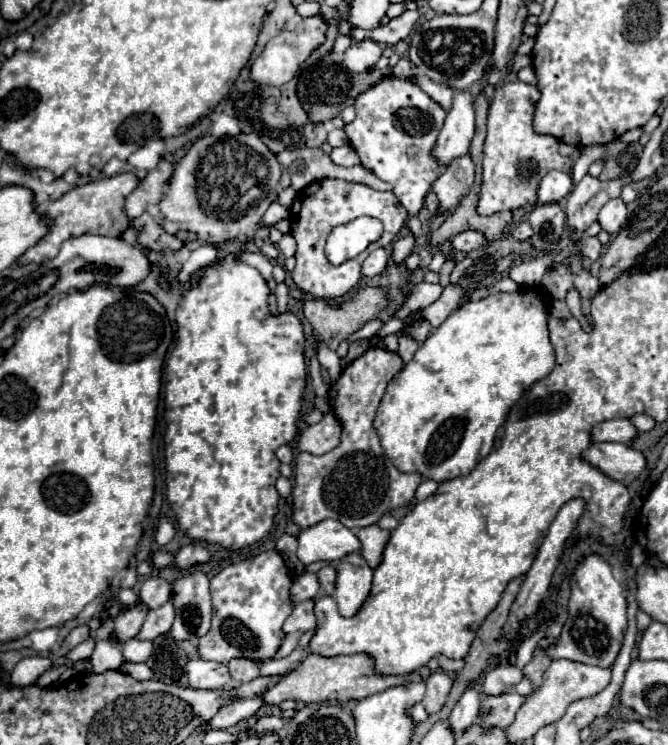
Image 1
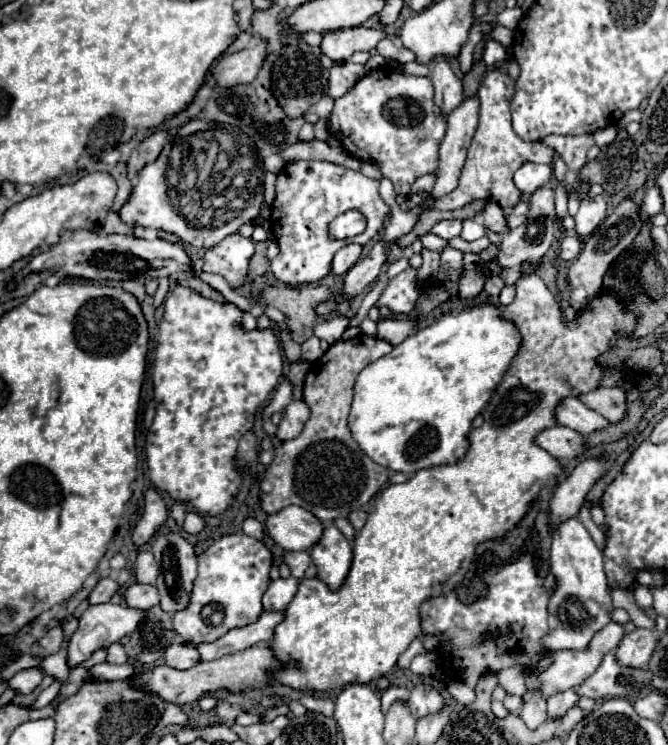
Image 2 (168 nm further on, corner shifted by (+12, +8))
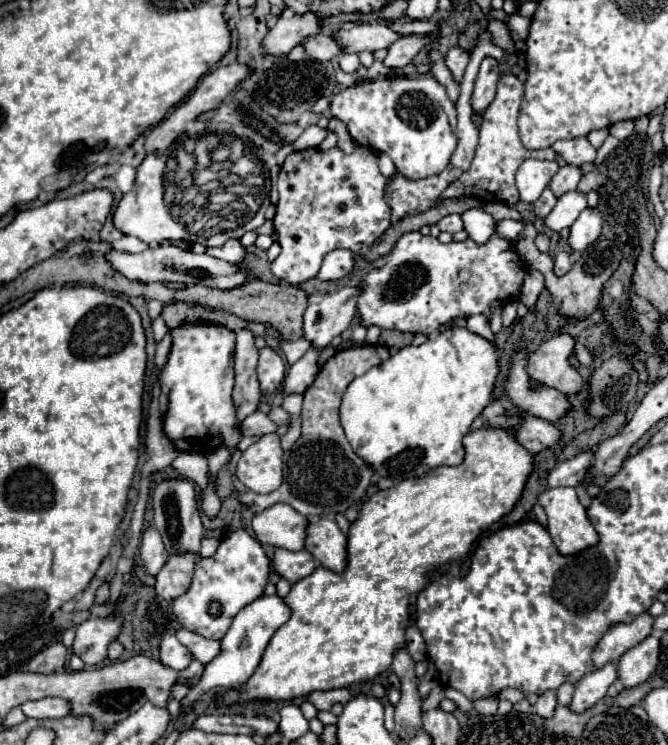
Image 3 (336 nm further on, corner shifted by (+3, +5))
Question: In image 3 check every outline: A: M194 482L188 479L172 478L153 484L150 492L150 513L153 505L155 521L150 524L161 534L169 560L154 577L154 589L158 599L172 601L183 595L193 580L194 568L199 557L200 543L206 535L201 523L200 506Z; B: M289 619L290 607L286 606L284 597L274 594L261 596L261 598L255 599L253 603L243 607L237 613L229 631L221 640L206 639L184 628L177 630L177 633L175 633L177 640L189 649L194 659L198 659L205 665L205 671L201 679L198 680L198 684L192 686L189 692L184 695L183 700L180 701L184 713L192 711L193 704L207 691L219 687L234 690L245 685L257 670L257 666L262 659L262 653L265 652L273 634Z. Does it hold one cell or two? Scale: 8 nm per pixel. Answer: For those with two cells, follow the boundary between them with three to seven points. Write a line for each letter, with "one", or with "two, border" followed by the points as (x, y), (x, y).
A: two, border (169, 556), (182, 552), (190, 552), (197, 556)
B: two, border (220, 640), (220, 651), (205, 665)

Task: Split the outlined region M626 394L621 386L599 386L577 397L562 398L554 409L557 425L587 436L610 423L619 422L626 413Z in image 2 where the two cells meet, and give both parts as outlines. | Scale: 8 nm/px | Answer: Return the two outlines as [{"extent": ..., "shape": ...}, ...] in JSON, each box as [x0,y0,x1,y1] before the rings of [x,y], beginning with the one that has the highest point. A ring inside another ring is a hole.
[{"extent":[577,386,626,422],"shape":[[[599,386],[586,393],[577,393],[577,400],[580,400],[592,411],[604,416],[608,422],[619,422],[626,413],[626,394],[621,386],[605,387]]]},{"extent":[554,396,611,436],"shape":[[[567,396],[562,398],[554,409],[557,425],[566,426],[576,432],[587,436],[591,432],[601,430],[610,425],[611,422],[604,419],[604,416],[592,411],[585,406],[577,397]]]}]

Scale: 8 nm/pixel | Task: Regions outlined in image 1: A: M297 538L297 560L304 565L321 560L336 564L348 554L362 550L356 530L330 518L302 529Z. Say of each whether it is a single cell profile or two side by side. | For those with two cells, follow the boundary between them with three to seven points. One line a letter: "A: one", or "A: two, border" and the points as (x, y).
A: one

